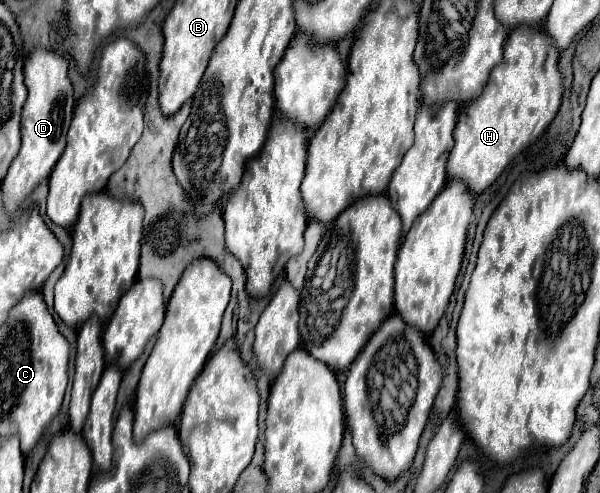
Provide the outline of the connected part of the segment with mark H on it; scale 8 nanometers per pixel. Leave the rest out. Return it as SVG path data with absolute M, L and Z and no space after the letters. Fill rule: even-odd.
M521 26L509 34L503 64L491 72L481 96L459 112L453 136L455 146L447 162L449 178L461 180L475 194L481 194L523 148L545 132L563 98L563 80L557 70L557 60L559 52L547 32Z

